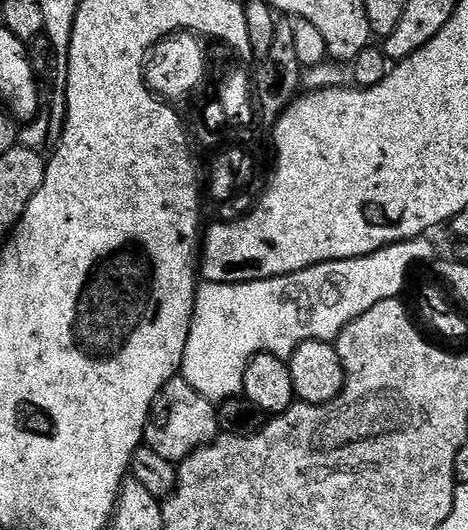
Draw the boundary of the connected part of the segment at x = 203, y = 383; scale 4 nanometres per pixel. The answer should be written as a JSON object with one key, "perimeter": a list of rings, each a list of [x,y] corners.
{"perimeter":[[[428,236],[411,238],[405,242],[390,244],[370,256],[341,262],[323,262],[302,272],[277,278],[253,282],[204,282],[196,291],[190,336],[186,340],[186,352],[180,365],[180,374],[188,381],[187,389],[219,404],[227,398],[243,395],[248,361],[255,354],[267,352],[287,360],[303,342],[318,340],[335,343],[336,337],[344,331],[346,324],[362,316],[362,312],[370,312],[370,308],[374,308],[374,304],[382,300],[400,298],[403,295],[412,265],[419,258],[432,258],[436,254],[436,246],[430,239]]]}

